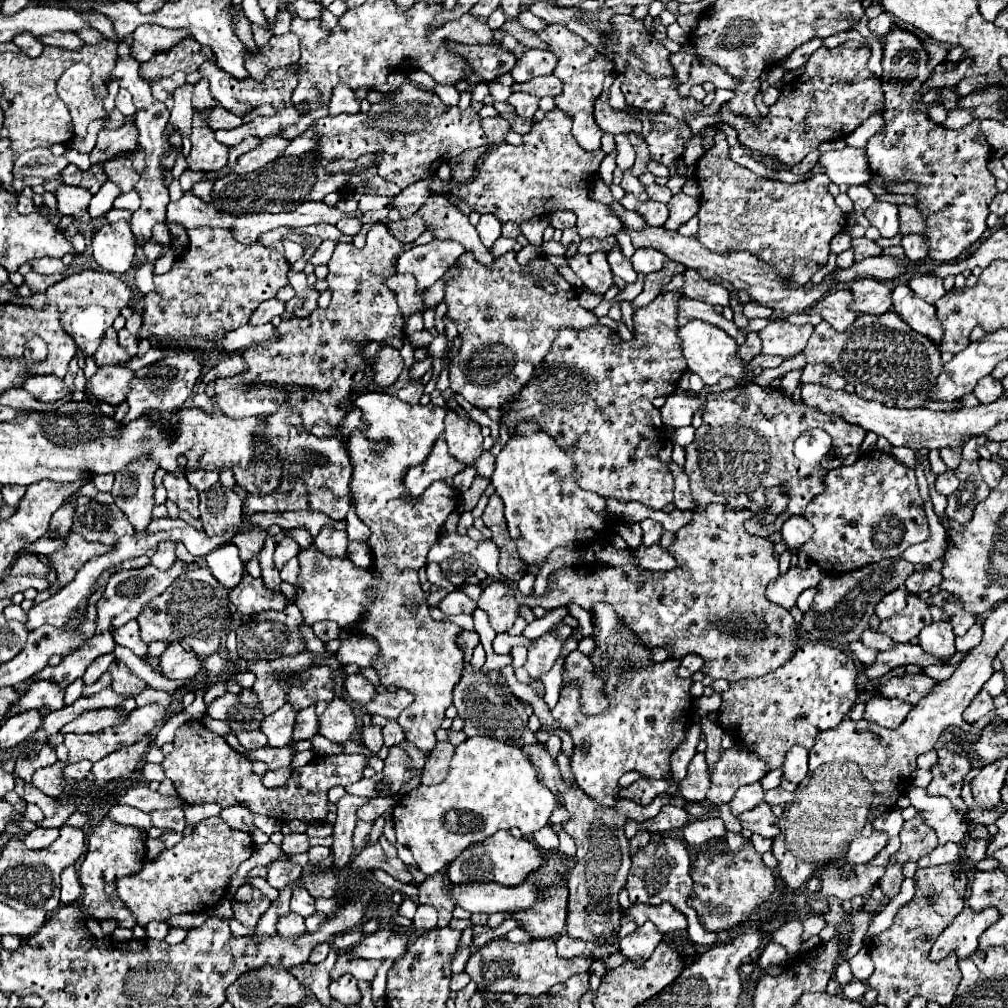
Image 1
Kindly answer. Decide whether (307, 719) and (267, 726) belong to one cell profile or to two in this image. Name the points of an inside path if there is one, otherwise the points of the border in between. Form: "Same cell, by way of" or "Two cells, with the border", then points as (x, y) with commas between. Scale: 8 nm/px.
Two cells, with the border (293, 742), (292, 735), (294, 734), (294, 725), (295, 720), (297, 719), (297, 712)

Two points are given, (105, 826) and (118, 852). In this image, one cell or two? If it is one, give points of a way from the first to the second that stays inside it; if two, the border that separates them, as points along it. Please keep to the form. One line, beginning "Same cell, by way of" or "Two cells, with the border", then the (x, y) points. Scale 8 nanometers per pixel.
Same cell, by way of (109, 845)

